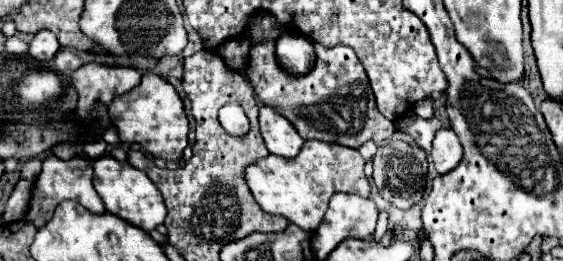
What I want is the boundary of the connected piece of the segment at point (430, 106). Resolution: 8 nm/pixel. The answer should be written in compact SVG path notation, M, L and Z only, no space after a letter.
M422 100L422 102L417 102L414 106L414 112L422 118L432 118L435 115L434 111L434 101L433 100Z

